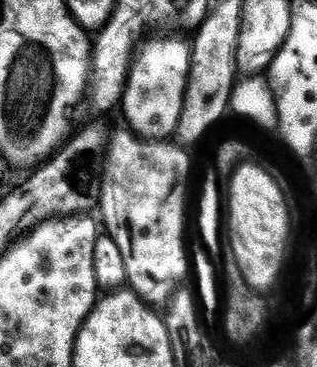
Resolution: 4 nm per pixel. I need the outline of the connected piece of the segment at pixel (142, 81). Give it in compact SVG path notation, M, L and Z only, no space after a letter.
M161 40L140 51L129 73L129 82L125 85L123 109L129 119L128 127L145 142L165 142L176 133L180 112L184 106L185 88L188 85L190 45L179 40Z

